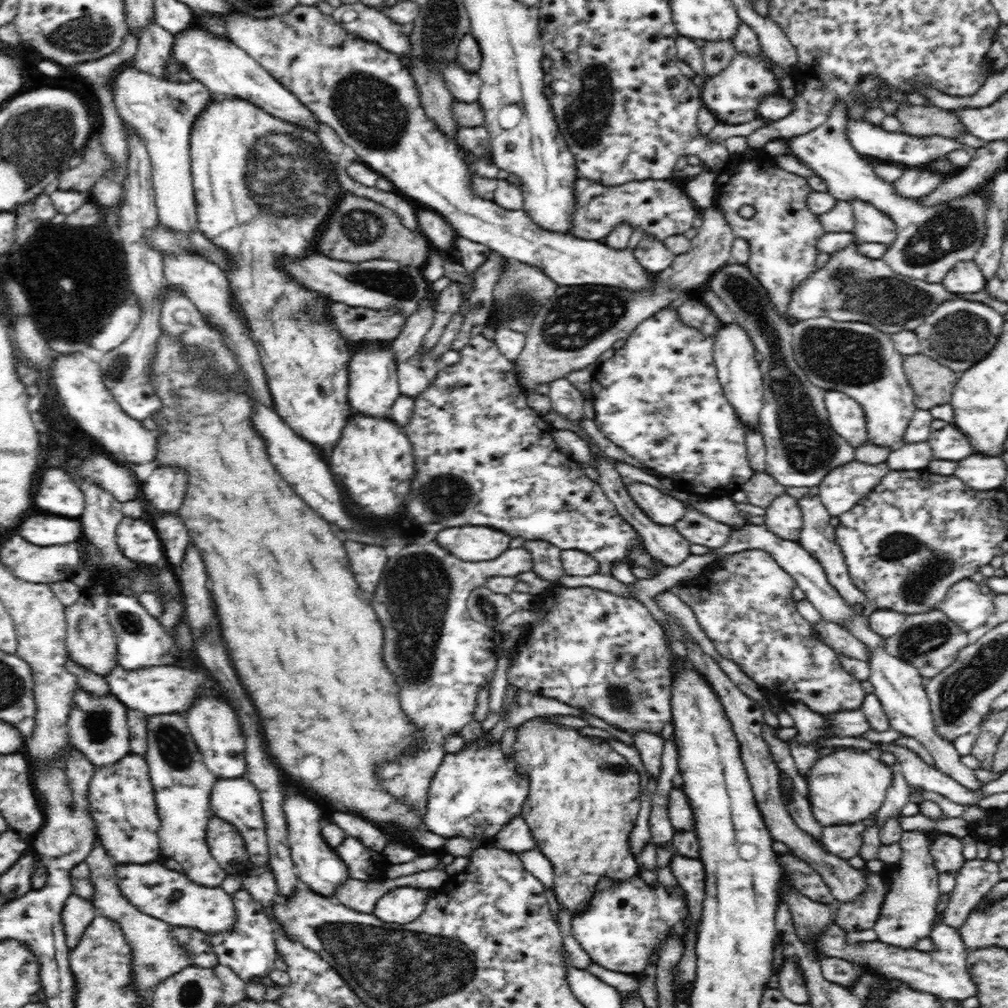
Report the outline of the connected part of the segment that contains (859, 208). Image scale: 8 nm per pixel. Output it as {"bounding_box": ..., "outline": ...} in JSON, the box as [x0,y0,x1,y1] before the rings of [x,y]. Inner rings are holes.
{"bounding_box":[852,200,897,247],"outline":[[[852,200],[854,235],[859,243],[876,243],[891,247],[897,240],[895,223],[882,210],[868,202]]]}

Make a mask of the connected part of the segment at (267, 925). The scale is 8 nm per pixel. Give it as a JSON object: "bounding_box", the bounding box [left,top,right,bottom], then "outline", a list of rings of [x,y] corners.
{"bounding_box":[208,889,277,1003],"outline":[[[246,889],[233,892],[231,897],[237,921],[230,930],[210,933],[208,938],[219,963],[231,968],[245,982],[247,998],[261,1003],[264,1001],[266,985],[260,983],[260,979],[268,977],[274,970],[274,960],[277,957],[274,926],[270,917],[266,915],[264,906],[260,905]]]}

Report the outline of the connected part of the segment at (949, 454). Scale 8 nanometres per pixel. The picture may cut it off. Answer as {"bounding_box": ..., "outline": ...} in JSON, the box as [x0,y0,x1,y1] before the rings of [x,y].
{"bounding_box":[926,423,975,462],"outline":[[[949,423],[940,430],[933,430],[926,441],[932,449],[934,458],[938,460],[956,462],[975,454],[968,437],[964,436],[964,433],[953,423]]]}

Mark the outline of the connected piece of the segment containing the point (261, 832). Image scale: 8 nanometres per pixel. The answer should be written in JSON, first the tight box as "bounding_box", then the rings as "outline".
{"bounding_box":[210,777,268,867],"outline":[[[244,777],[235,779],[216,779],[210,797],[211,811],[213,816],[221,818],[239,831],[244,838],[244,845],[250,859],[249,866],[268,867],[268,837],[266,837],[266,825],[263,819],[261,798],[258,789]]]}

